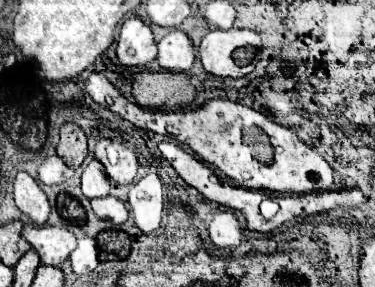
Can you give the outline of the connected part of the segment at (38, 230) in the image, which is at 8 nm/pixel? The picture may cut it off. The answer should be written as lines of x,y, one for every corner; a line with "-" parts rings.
24,225
22,237
38,251
40,263
60,267
76,249
76,235
66,227
54,225

